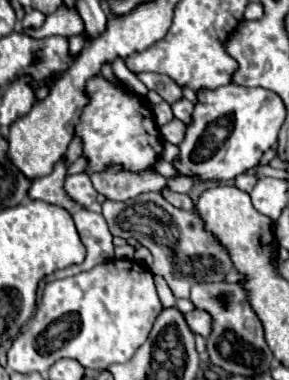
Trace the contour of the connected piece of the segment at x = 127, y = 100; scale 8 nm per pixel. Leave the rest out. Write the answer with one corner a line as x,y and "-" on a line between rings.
96,75
86,85
88,105
84,105
74,135
82,141
82,157
86,157
86,173
106,171
110,165
120,165
124,171
144,173
154,169
164,149
162,135
156,127
152,111
142,97
128,91
118,79
108,81

